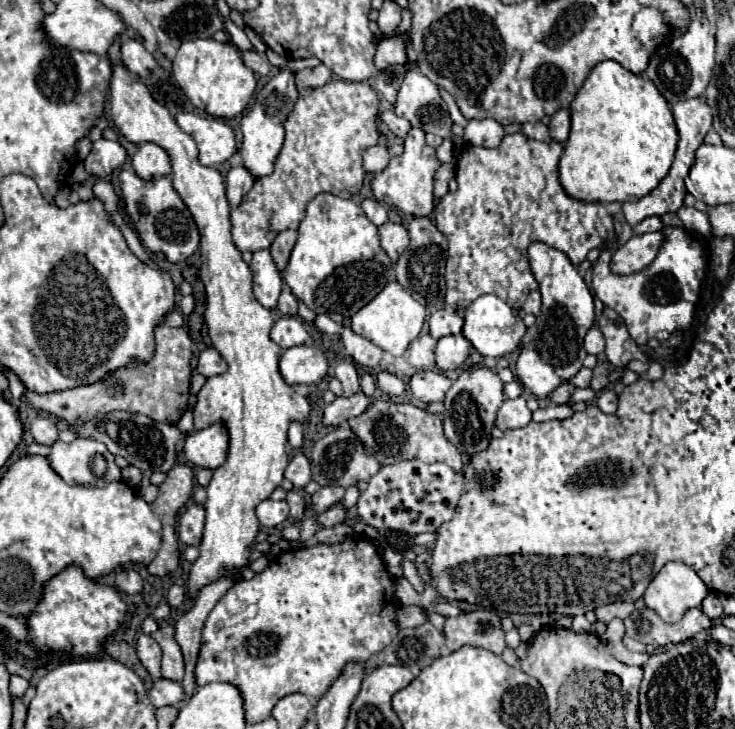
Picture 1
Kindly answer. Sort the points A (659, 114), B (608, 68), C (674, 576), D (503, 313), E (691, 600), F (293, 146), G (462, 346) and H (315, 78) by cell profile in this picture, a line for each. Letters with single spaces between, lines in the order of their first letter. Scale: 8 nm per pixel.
A B
C E
D
F
G
H

